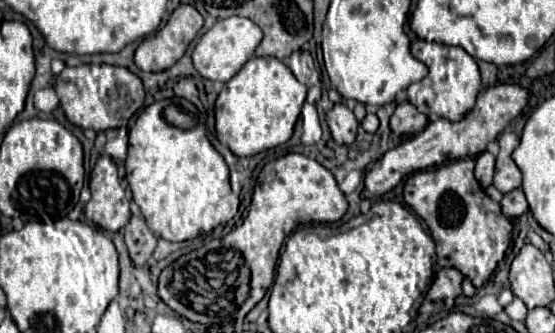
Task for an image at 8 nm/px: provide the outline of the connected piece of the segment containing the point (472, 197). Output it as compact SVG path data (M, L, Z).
M459 159L435 169L417 171L407 177L403 199L429 227L435 239L437 265L461 271L479 289L505 257L511 243L511 221L501 215L501 205L485 195L473 175L473 167L473 159Z

